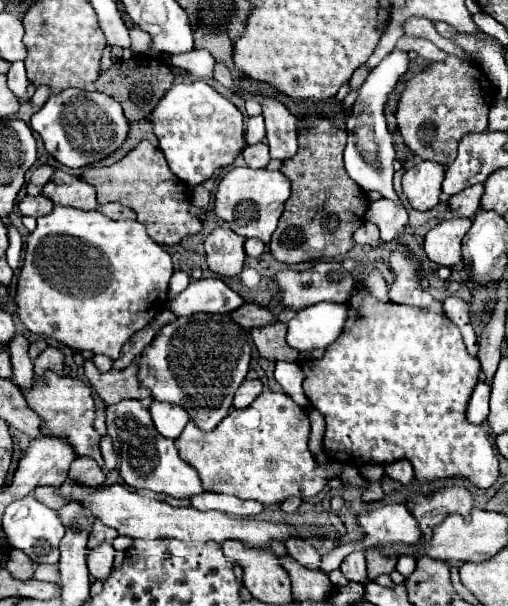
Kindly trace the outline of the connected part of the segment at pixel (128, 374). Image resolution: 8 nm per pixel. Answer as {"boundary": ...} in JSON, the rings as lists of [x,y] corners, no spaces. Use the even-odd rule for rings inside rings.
{"boundary":[[[88,359],[84,363],[86,377],[92,385],[92,389],[98,393],[98,397],[106,405],[114,405],[122,399],[146,399],[150,397],[148,389],[142,389],[138,383],[138,365],[132,363],[128,369],[116,371],[110,369],[108,373],[100,373],[96,365]]]}

